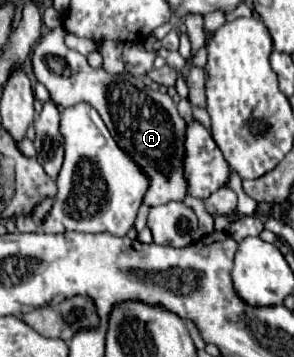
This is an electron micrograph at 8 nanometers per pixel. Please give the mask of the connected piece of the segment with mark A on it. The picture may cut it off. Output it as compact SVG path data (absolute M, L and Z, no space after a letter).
M53 29L51 33L43 35L41 41L35 45L33 49L33 73L37 77L39 83L43 83L51 95L51 101L57 103L57 107L71 107L75 103L89 103L93 105L101 119L105 121L109 133L113 135L113 139L117 141L117 145L141 167L141 171L145 171L145 175L149 175L149 189L145 193L143 203L153 207L153 205L161 205L161 203L169 203L169 201L183 201L187 195L187 183L185 183L185 119L179 117L177 107L173 103L173 99L167 93L161 91L153 91L151 87L147 87L141 77L133 77L129 73L125 75L109 75L103 67L101 69L93 69L89 67L87 59L69 49L63 43L65 31L63 29Z

